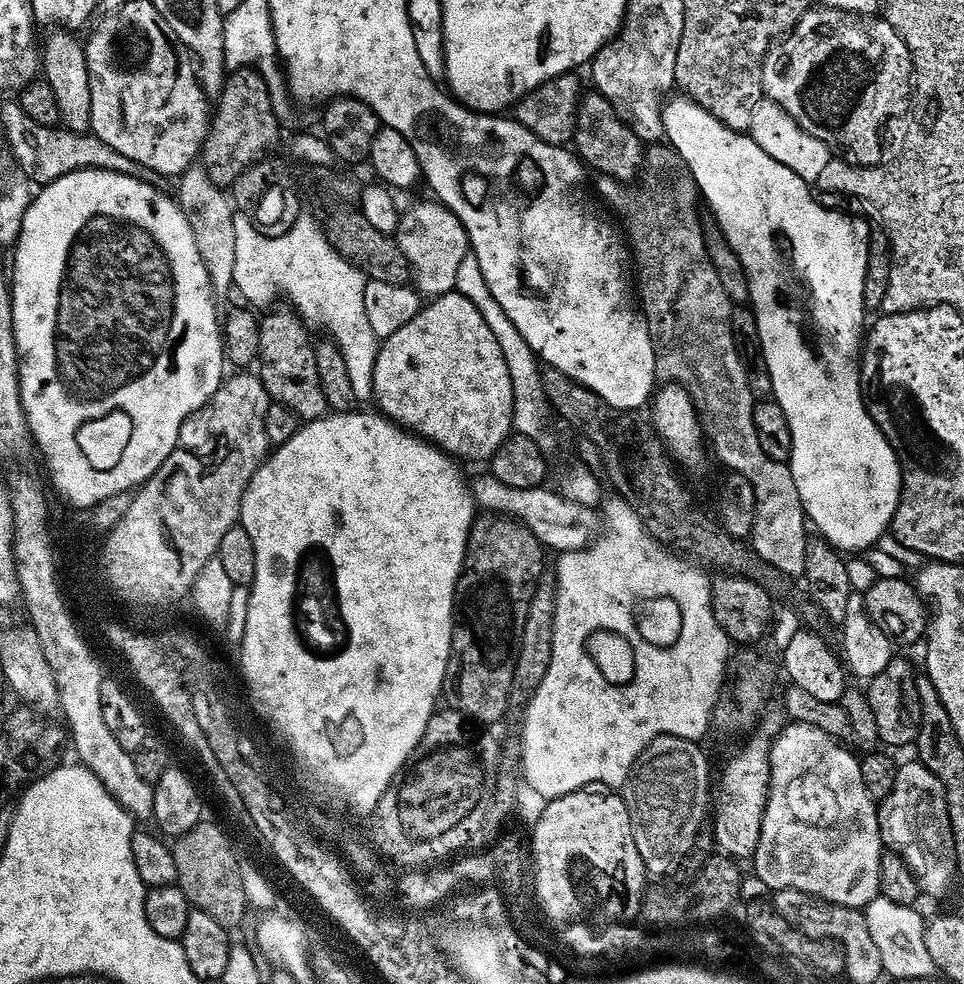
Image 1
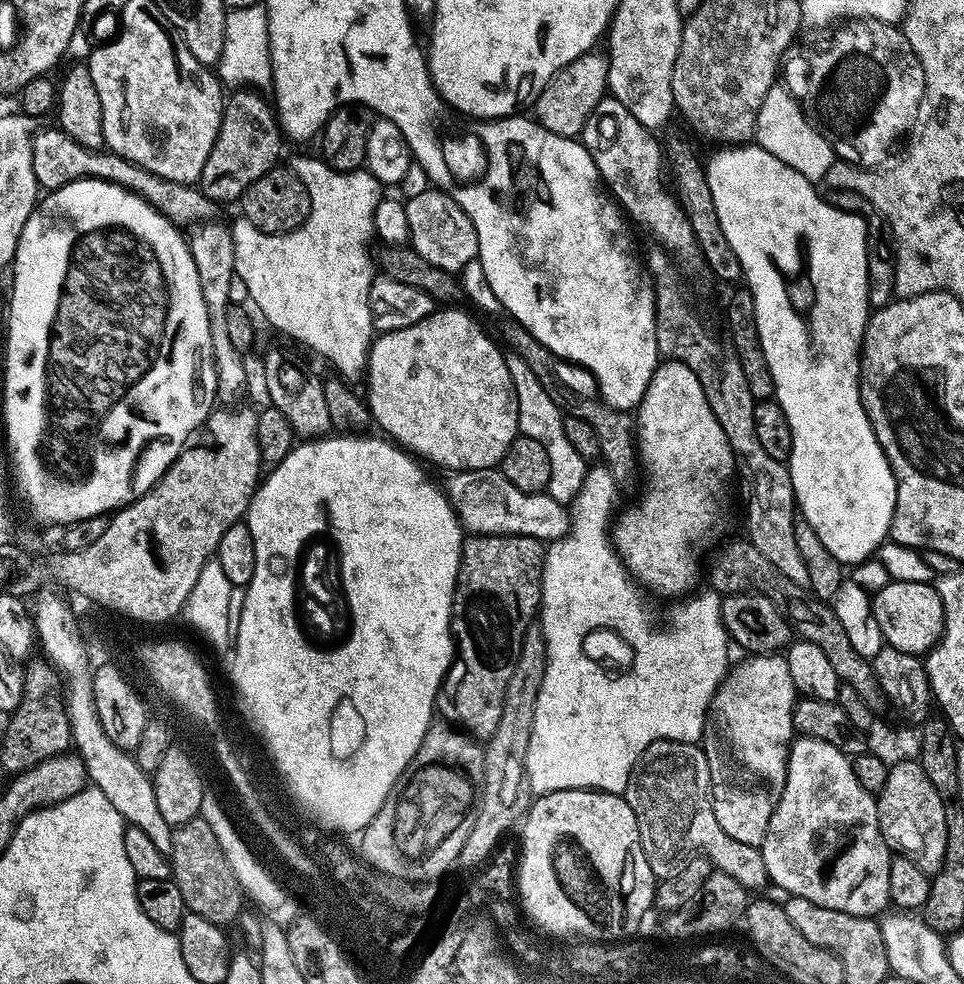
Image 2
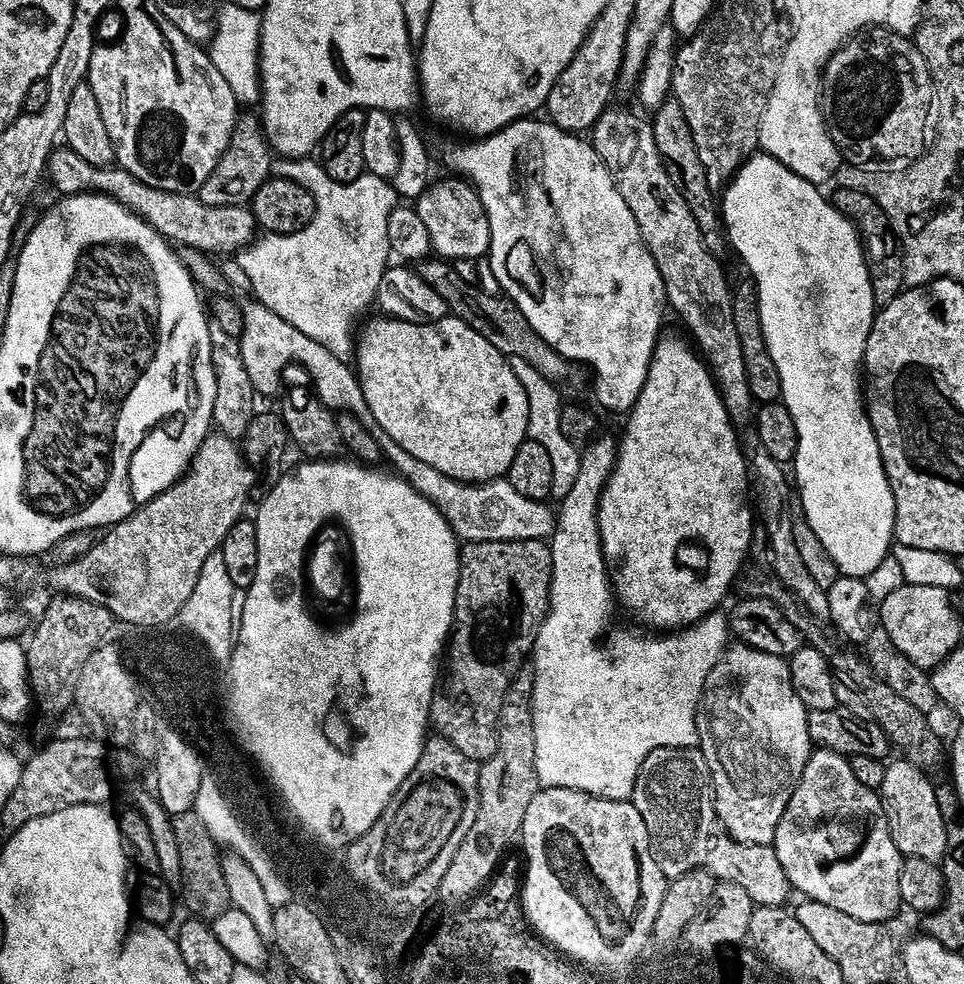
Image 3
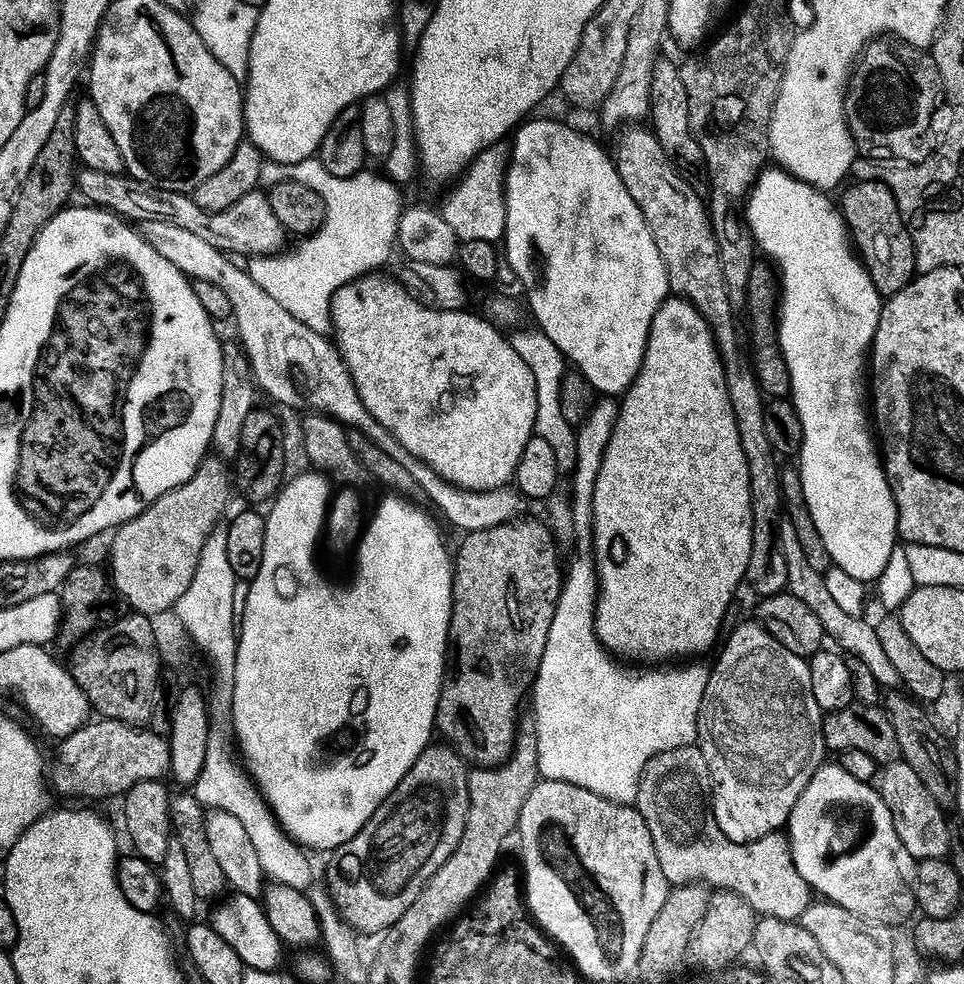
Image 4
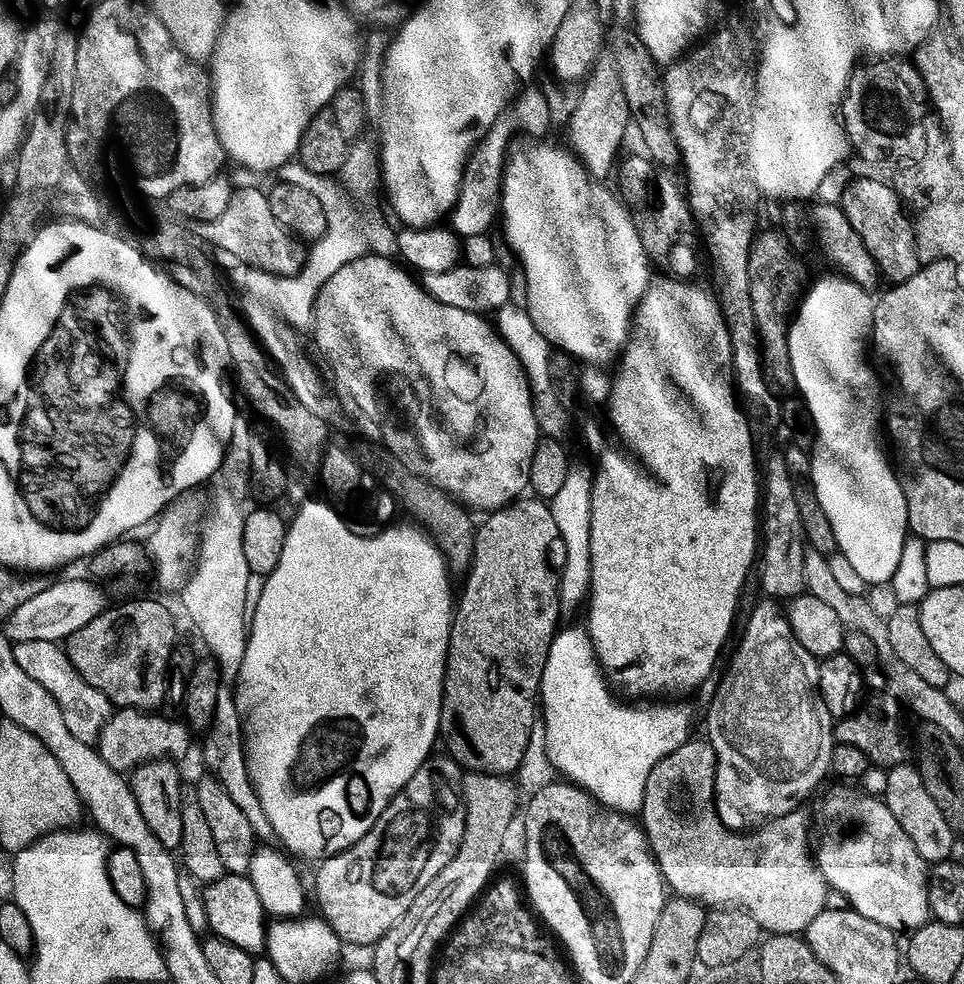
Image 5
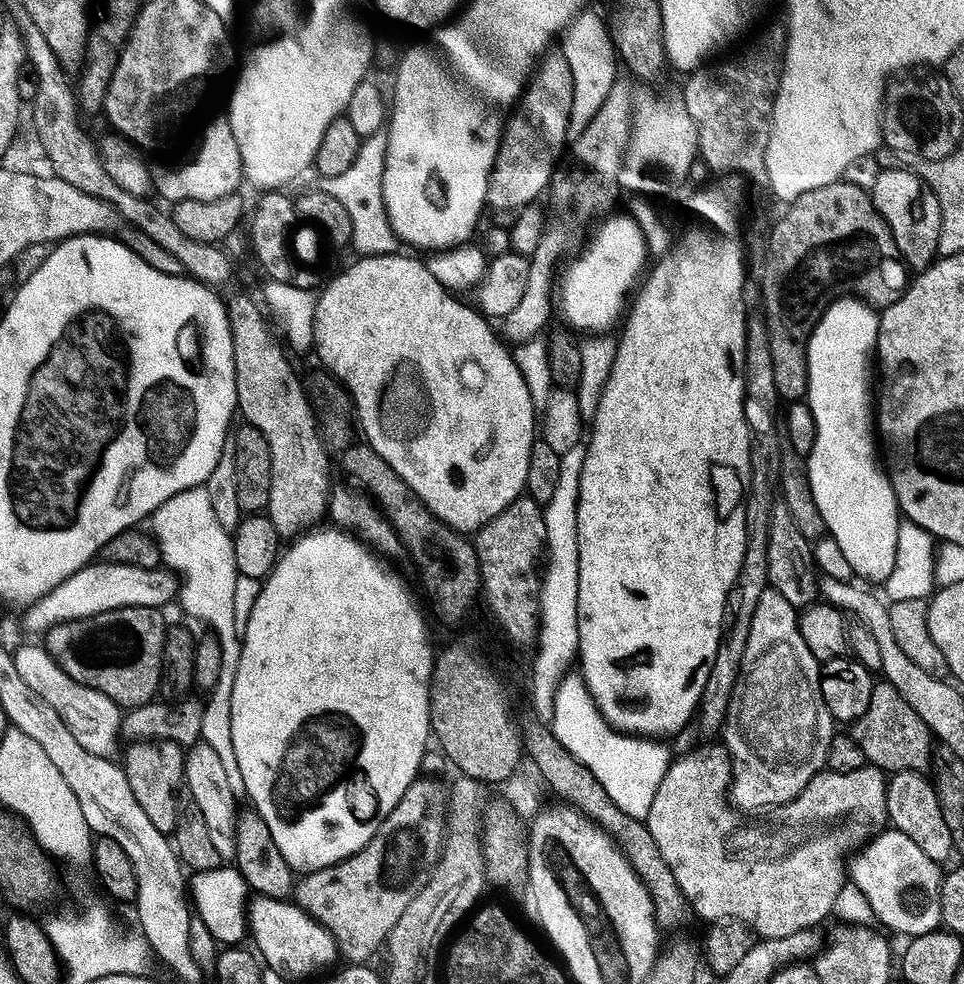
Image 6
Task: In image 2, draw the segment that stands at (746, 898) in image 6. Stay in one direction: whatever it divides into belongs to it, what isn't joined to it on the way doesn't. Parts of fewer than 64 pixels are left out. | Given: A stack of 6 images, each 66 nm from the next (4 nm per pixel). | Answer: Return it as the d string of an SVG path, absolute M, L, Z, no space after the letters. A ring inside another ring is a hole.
M656 740L646 746L632 767L622 795L630 810L634 810L634 818L638 818L642 850L657 878L669 875L670 870L677 867L676 852L684 856L688 848L701 848L713 869L730 874L730 878L738 878L743 888L755 890L769 883L766 862L762 862L759 847L730 838L730 834L718 826L712 809L710 766L699 743Z

